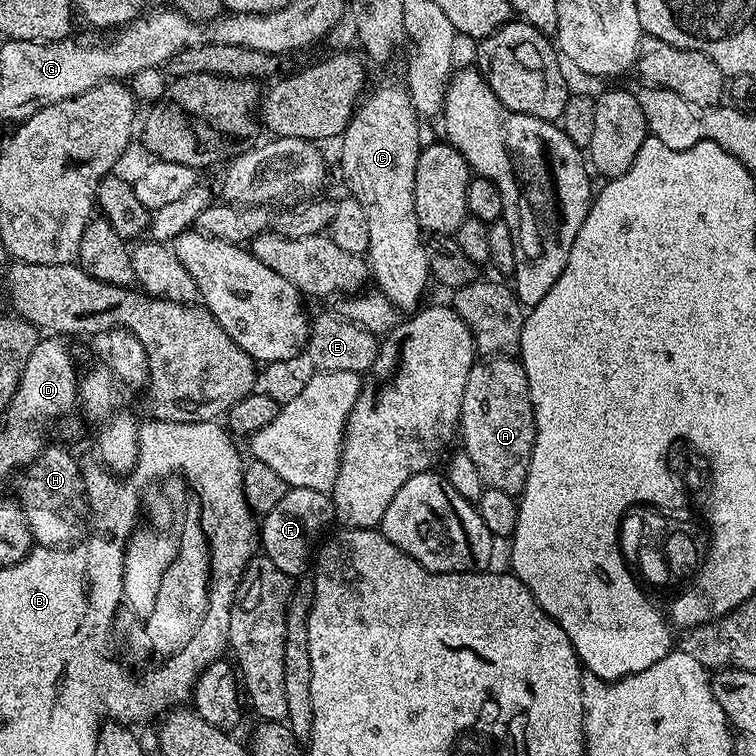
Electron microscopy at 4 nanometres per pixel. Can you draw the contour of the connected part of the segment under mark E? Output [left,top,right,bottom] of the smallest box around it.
[306,290,398,374]

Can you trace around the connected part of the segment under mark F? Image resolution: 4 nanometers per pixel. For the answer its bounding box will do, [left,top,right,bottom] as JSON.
[258,488,333,578]

